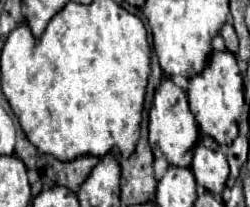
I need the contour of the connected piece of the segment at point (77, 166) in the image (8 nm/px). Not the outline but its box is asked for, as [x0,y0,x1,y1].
[37,153,99,191]

